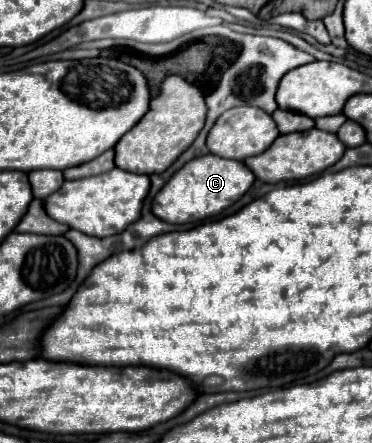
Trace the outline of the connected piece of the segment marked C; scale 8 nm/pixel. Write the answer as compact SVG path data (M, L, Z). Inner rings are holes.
M206 154L206 156L194 158L188 164L184 164L170 178L170 182L154 196L152 212L160 220L170 222L170 224L202 222L202 220L218 216L224 208L228 208L236 200L240 200L250 190L254 180L256 180L256 176L248 170L248 166L244 162L226 160L216 154Z

